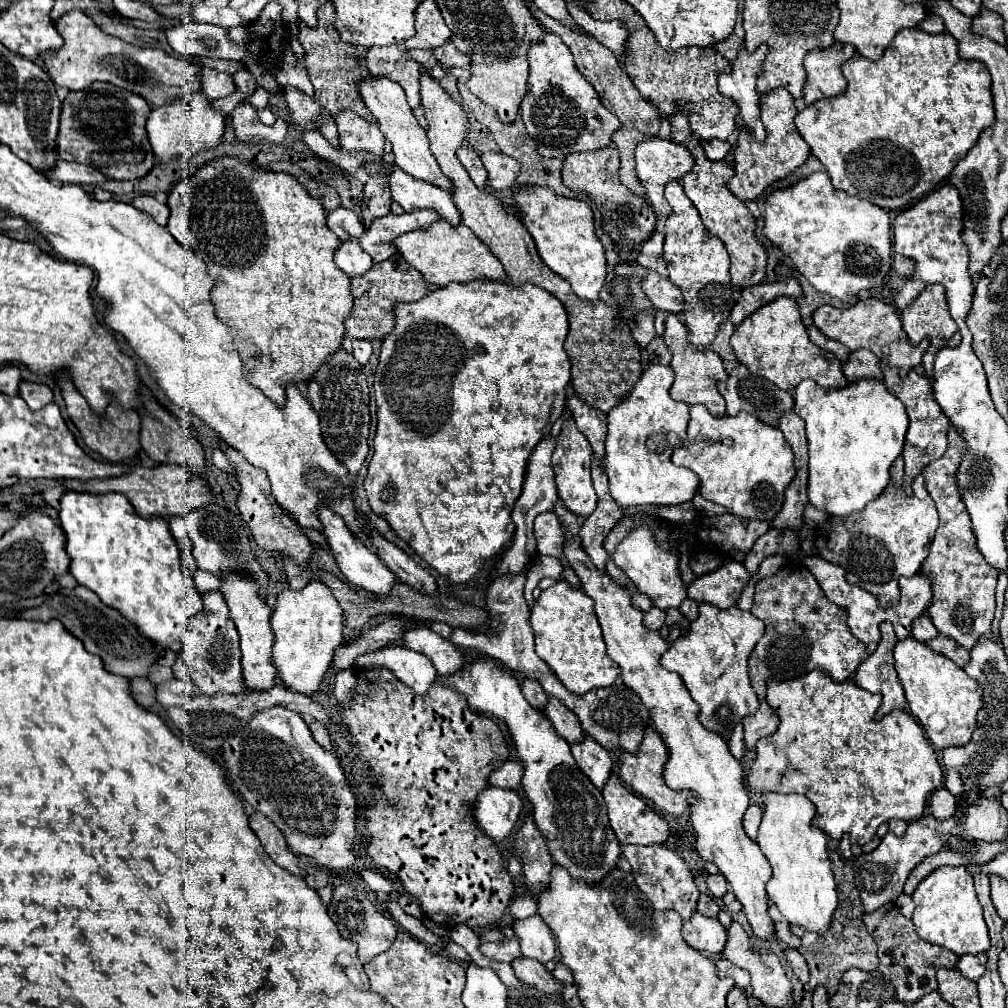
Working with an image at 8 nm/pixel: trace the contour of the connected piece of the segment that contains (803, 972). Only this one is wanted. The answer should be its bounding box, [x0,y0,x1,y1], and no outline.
[785,949,809,983]

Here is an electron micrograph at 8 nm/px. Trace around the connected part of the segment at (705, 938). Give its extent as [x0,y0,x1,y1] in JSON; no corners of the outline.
[681,911,727,955]

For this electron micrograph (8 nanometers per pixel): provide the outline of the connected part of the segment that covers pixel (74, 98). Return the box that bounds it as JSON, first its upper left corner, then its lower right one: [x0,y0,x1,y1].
[59,81,155,181]

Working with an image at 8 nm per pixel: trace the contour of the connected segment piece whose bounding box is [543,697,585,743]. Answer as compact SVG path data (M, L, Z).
M549 697L547 705L545 705L545 715L549 717L549 721L553 723L553 727L557 729L557 733L567 739L569 743L577 743L585 737L581 725L579 725L579 719L575 717L575 713L571 713L563 701L559 701L557 697Z

